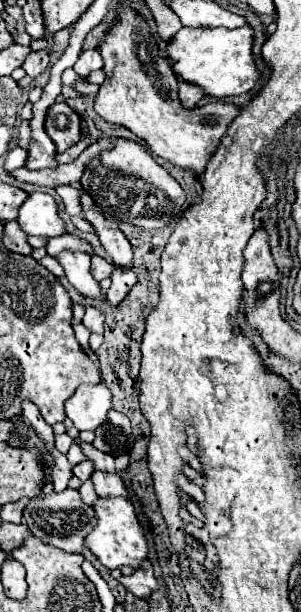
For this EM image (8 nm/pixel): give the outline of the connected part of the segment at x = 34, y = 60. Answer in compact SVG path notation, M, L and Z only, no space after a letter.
M45 48L45 50L39 50L39 52L31 52L25 60L27 62L25 62L23 68L25 68L27 76L37 78L37 76L41 76L49 68L49 50Z

